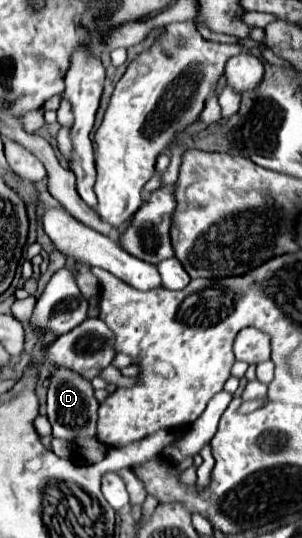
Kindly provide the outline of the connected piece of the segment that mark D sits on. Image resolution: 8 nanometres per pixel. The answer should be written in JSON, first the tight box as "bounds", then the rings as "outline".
{"bounds":[48,366,100,442],"outline":[[[54,366],[50,374],[48,386],[48,420],[52,424],[52,436],[72,442],[74,438],[92,438],[96,434],[100,402],[94,396],[94,388],[90,380],[82,378],[74,370],[66,370],[62,366]]]}

